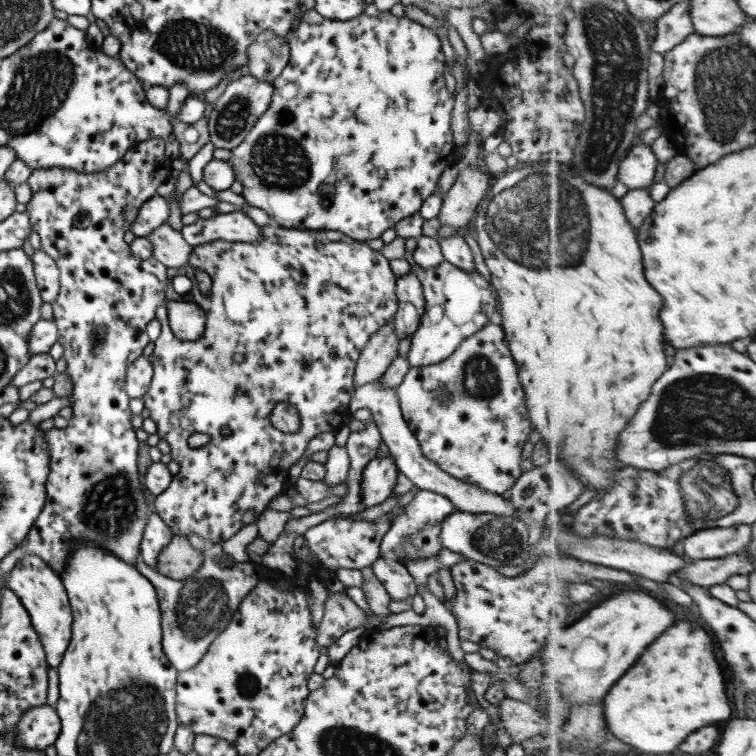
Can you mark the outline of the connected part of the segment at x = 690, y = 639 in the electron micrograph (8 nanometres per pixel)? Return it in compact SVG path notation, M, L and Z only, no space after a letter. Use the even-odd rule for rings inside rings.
M697 622L671 626L645 650L641 662L617 682L605 700L609 730L633 748L647 754L663 754L677 750L695 730L729 720L731 702L725 694L725 678L713 646L713 638Z

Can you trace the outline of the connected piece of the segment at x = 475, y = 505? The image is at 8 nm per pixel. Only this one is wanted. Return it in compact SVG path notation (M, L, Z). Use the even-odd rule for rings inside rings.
M375 379L370 383L358 386L354 389L351 398L349 398L348 412L353 413L355 410L359 410L359 408L369 410L369 419L377 426L382 444L386 444L398 472L401 472L409 478L416 488L445 496L445 498L453 503L457 511L499 514L517 519L515 508L509 505L508 500L504 500L499 494L490 494L490 491L483 490L475 485L470 485L469 483L449 476L449 474L439 469L435 463L432 463L424 457L416 438L407 426L405 419L403 419L401 409L399 408L399 401L397 401L396 392L393 387L387 387L385 383L381 383L381 379Z

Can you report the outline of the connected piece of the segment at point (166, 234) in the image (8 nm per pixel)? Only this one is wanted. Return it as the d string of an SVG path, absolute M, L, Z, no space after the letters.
M167 223L152 231L147 240L152 245L151 258L161 262L166 268L181 268L188 264L192 247Z

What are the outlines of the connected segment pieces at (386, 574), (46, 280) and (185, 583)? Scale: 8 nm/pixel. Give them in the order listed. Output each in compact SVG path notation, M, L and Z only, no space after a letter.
M388 556L377 558L372 562L371 568L375 578L383 585L392 602L403 600L416 593L413 578L405 567L393 558Z
M40 249L34 250L32 272L42 302L53 302L58 294L58 268Z
M140 556L133 566L155 587L159 603L163 654L169 664L179 672L193 668L201 660L201 656L207 652L213 639L229 624L238 602L257 584L258 580L251 561L221 568L209 560L205 562L205 566L201 566L201 570L181 580L160 575L153 567L147 566Z

